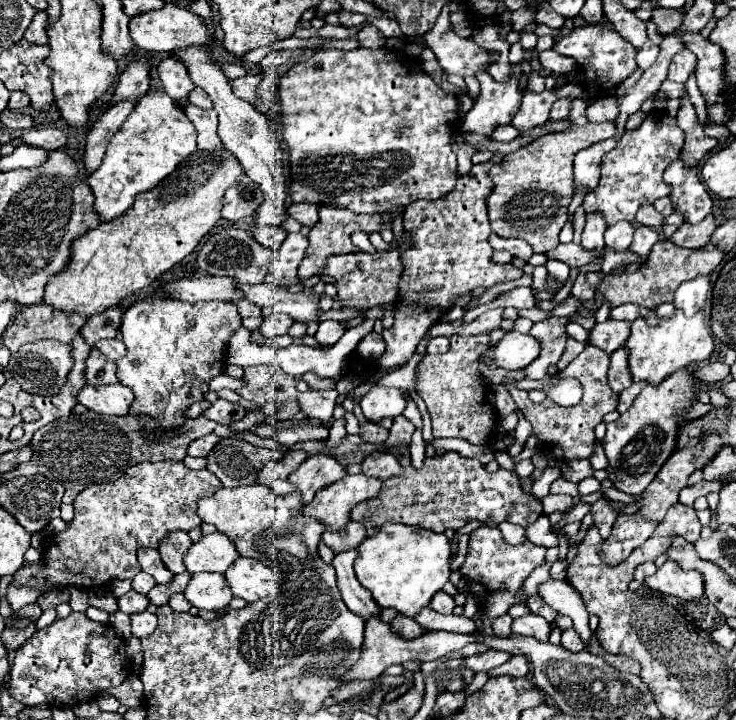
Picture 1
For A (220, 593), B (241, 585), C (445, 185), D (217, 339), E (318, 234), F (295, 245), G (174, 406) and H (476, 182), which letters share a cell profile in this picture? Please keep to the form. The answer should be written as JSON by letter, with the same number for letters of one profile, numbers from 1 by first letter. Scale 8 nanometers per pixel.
{"A":1,"B":2,"C":3,"D":4,"E":5,"F":6,"G":4,"H":7}

